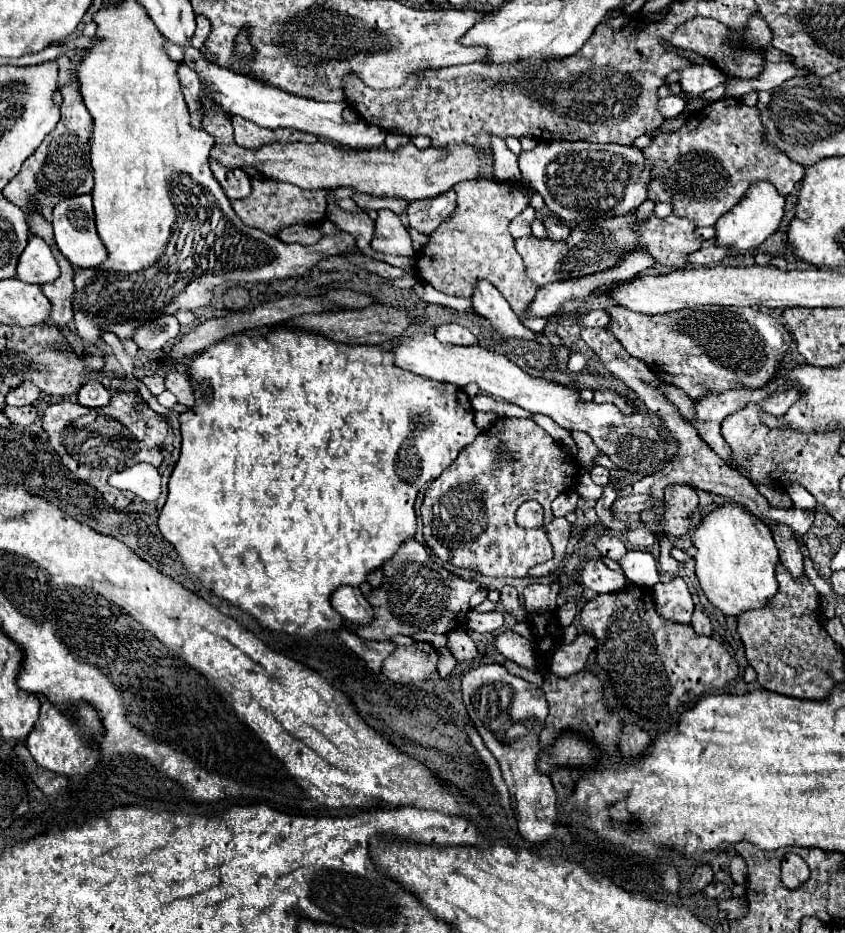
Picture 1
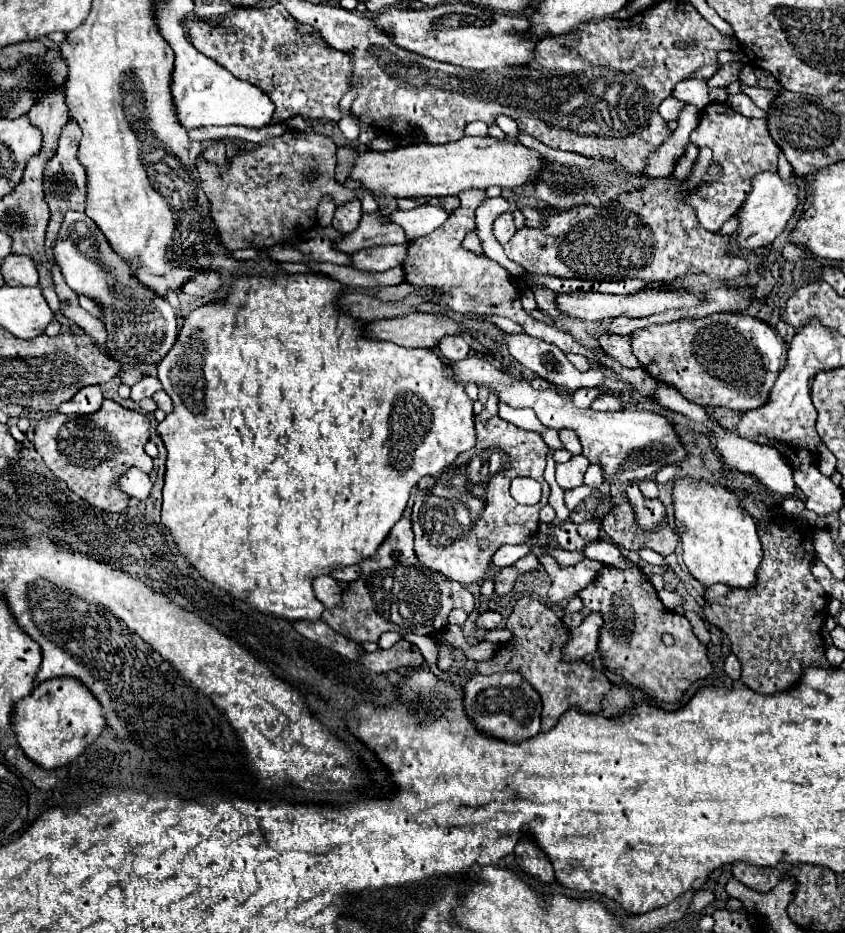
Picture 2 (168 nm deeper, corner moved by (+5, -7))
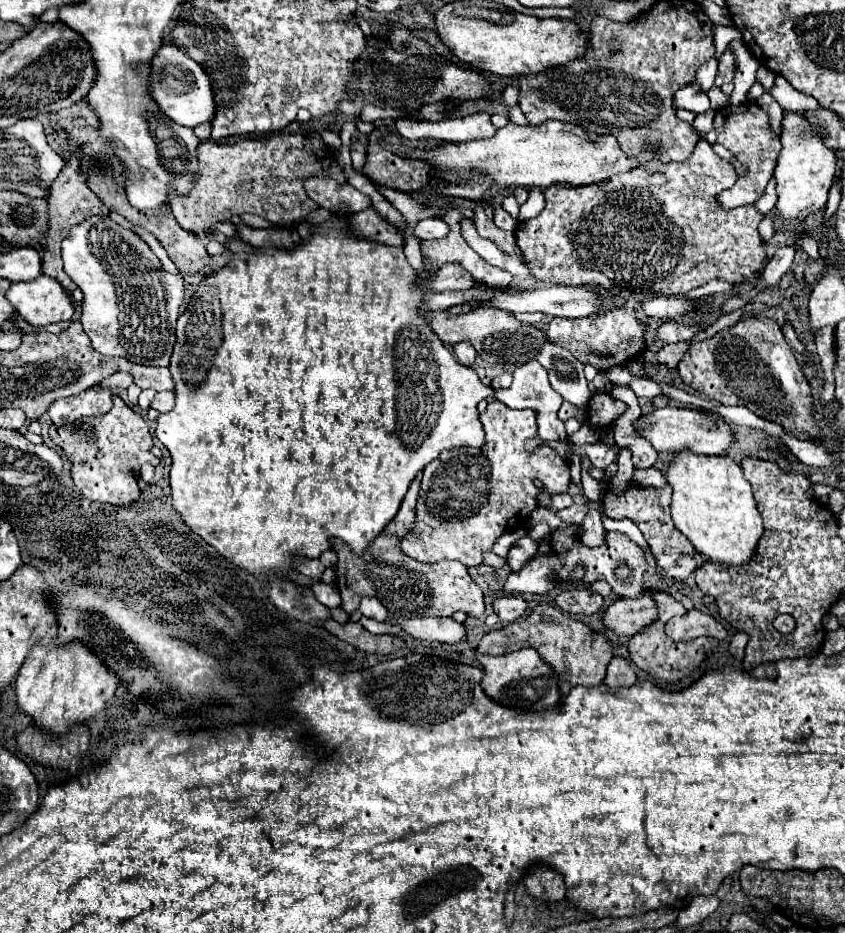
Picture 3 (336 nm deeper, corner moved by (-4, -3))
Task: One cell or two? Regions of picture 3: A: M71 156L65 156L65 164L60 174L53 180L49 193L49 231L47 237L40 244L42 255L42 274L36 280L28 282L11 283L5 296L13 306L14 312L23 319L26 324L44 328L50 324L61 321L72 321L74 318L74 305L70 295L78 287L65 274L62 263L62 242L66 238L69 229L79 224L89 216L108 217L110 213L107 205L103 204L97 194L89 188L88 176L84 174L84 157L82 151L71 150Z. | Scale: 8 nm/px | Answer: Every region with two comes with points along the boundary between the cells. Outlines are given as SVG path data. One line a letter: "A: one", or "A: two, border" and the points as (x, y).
A: two, border (42, 274), (45, 273), (50, 277), (54, 277), (70, 294)

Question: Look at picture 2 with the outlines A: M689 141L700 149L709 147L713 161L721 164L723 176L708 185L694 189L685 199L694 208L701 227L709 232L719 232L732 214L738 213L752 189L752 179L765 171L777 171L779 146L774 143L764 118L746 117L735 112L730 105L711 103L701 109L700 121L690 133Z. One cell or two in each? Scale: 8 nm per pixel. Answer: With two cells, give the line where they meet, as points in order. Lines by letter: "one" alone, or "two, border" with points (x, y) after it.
A: one

